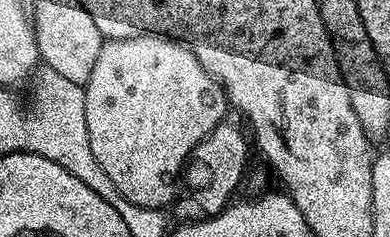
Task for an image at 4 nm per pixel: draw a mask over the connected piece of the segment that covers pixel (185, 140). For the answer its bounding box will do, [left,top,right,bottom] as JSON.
[85,34,229,209]

